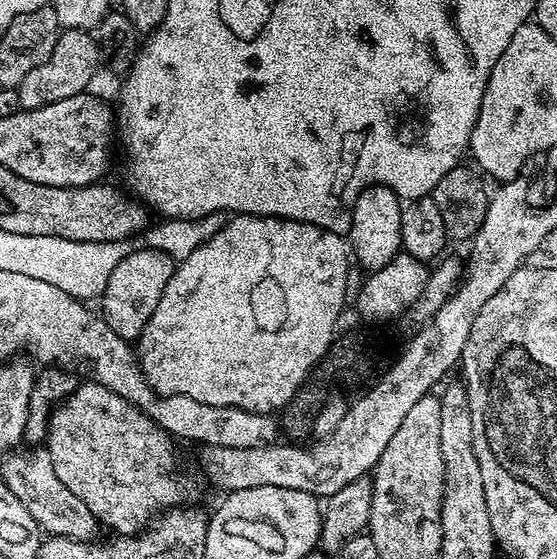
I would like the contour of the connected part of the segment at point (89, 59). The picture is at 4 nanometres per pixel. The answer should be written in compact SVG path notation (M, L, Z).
M66 29L56 41L54 51L42 67L34 67L26 79L18 86L20 93L20 109L37 109L50 103L58 103L58 99L66 99L70 95L78 95L89 88L88 85L96 77L96 68L102 65L101 47L97 38L87 29Z

